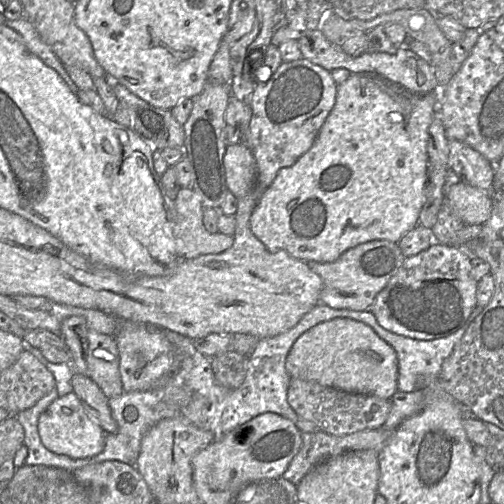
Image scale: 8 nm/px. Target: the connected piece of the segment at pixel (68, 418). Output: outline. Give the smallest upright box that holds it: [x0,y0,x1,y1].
[39,392,107,459]

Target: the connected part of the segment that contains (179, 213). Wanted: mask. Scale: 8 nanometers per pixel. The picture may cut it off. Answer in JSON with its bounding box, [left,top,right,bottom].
[174,188,233,259]

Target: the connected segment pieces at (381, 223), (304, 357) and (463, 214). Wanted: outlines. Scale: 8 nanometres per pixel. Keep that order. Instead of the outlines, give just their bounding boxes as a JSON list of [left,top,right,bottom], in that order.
[[250,72,438,262],[285,318,398,399],[444,180,493,225]]

